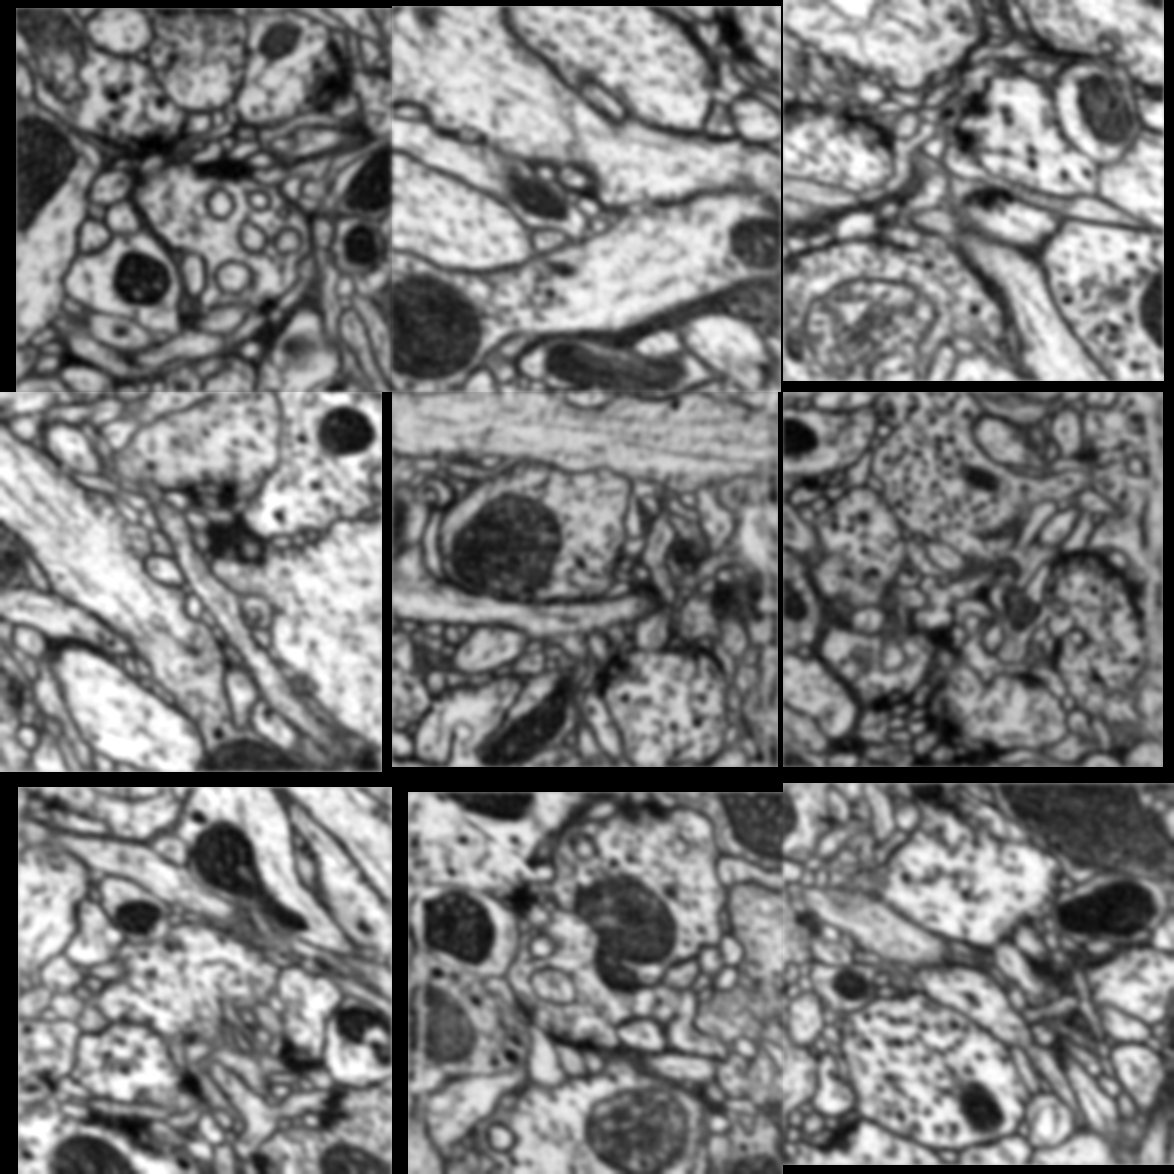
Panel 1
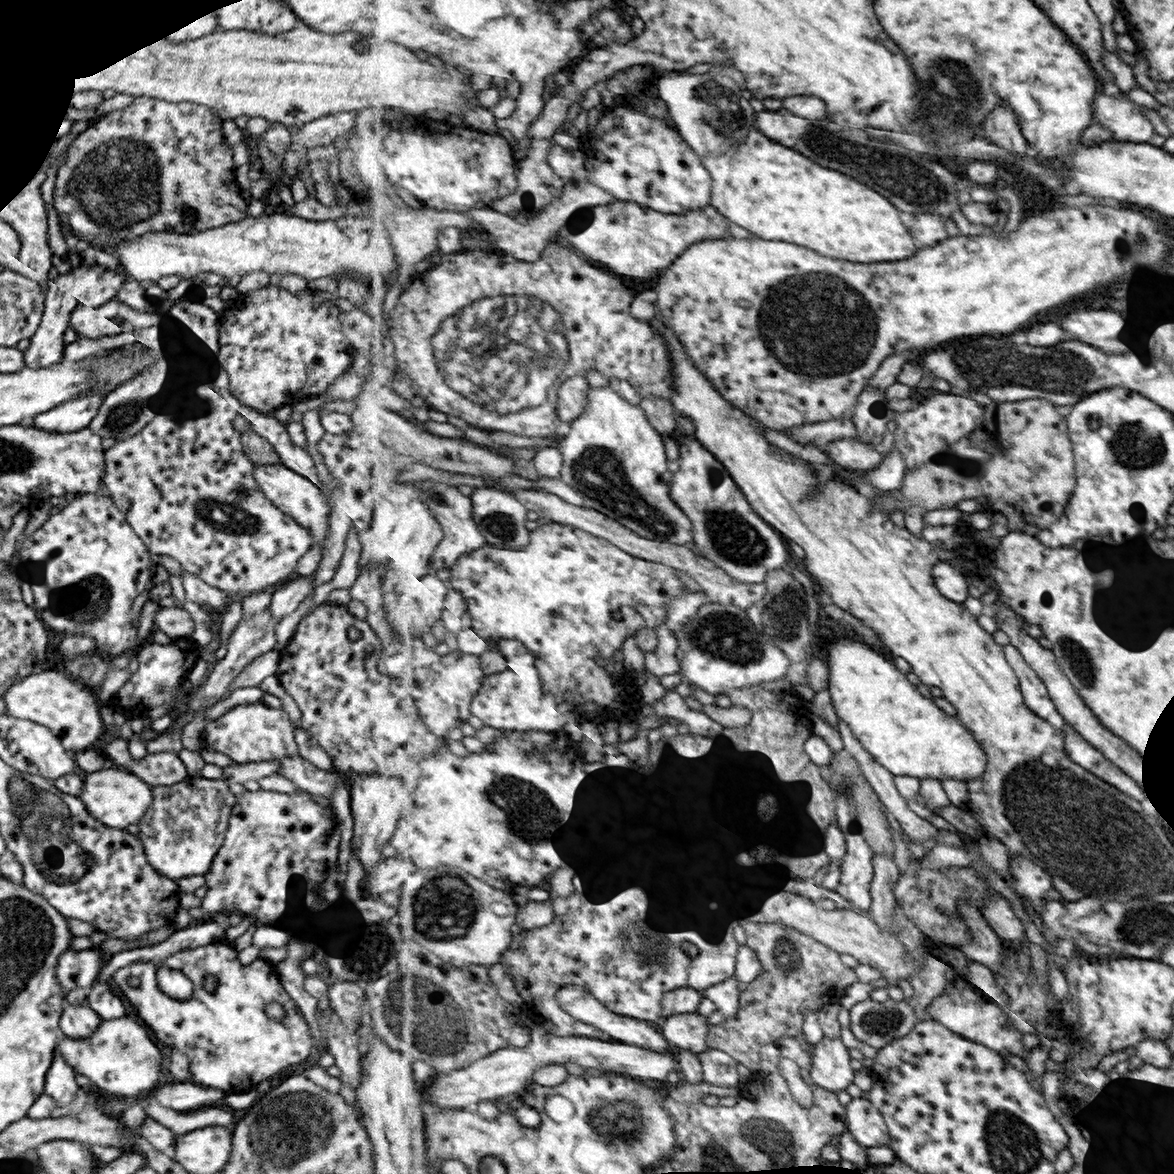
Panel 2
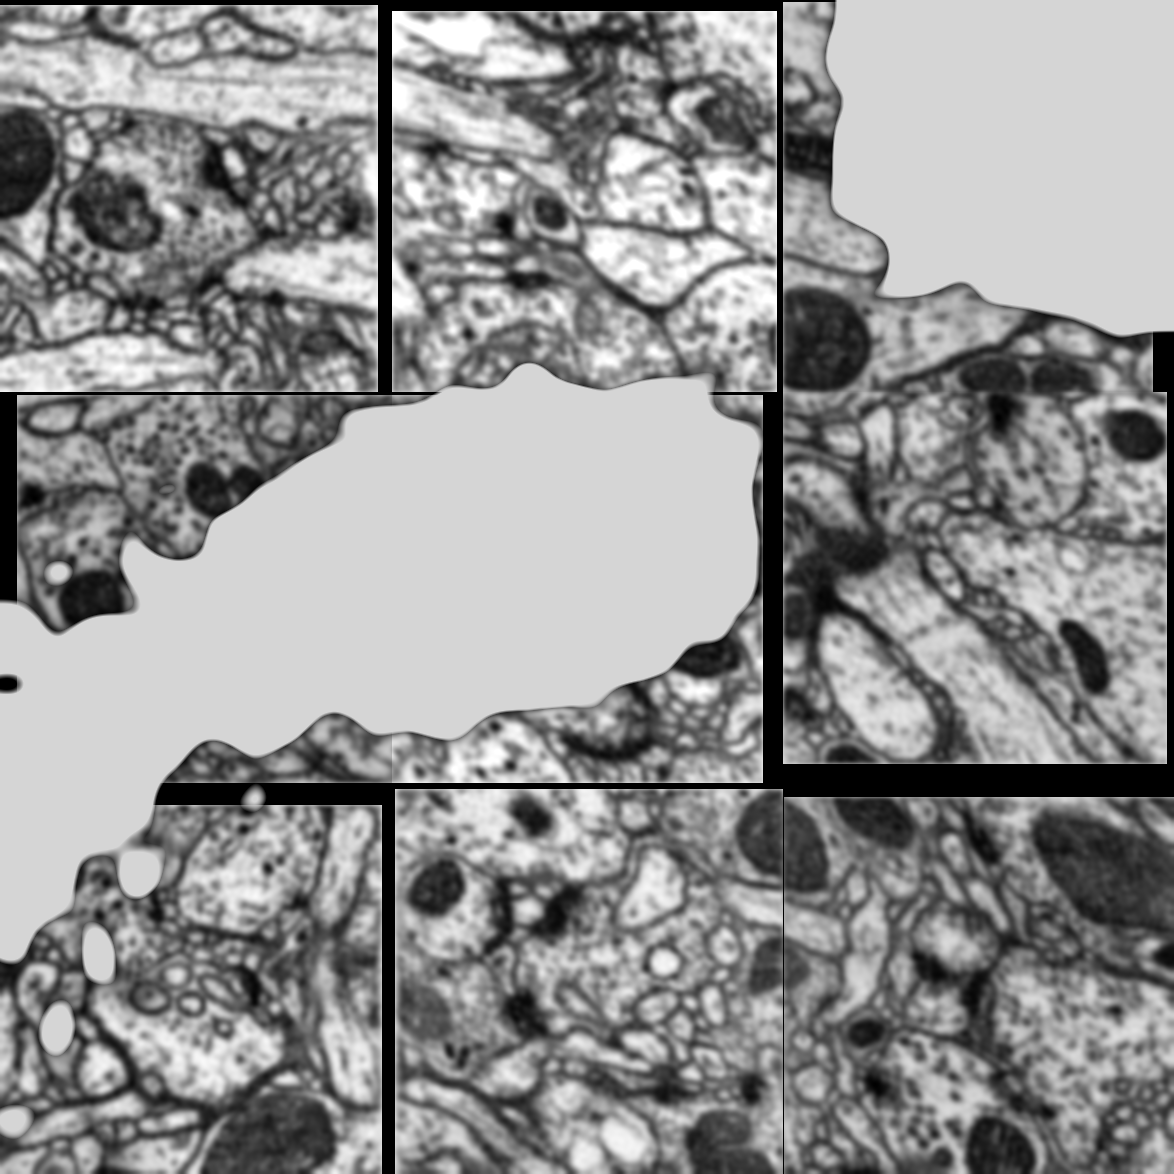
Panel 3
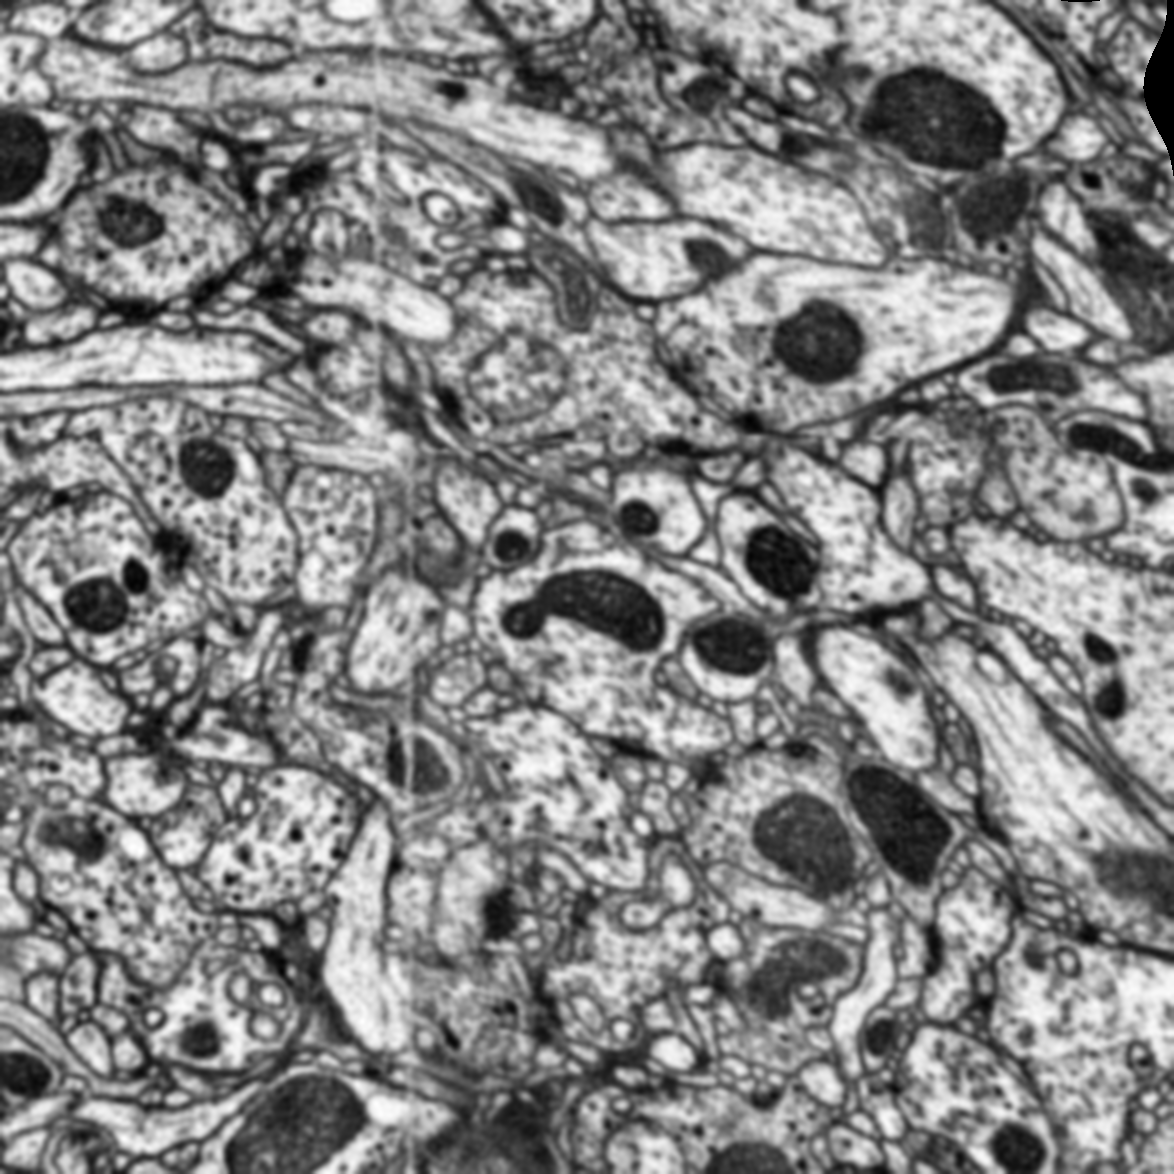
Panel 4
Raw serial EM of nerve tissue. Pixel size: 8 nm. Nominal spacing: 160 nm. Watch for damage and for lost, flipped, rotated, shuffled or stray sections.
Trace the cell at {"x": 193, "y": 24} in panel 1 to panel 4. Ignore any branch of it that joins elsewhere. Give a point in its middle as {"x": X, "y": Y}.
{"x": 181, "y": 837}

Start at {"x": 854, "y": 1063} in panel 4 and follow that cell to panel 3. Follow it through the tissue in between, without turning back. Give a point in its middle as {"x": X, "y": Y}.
{"x": 870, "y": 931}

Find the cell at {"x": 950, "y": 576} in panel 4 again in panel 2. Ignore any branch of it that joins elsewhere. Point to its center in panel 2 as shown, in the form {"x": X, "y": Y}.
{"x": 950, "y": 582}

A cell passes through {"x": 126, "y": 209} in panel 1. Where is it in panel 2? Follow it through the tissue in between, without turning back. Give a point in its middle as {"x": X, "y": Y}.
{"x": 101, "y": 999}

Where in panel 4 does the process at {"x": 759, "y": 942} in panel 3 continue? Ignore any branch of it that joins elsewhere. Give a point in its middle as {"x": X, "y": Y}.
{"x": 766, "y": 981}

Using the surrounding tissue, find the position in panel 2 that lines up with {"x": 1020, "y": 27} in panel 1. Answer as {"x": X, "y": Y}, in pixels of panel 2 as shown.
{"x": 637, "y": 41}

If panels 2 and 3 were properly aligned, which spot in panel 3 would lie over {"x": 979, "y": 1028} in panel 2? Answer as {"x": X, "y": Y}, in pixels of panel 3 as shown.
{"x": 965, "y": 1030}

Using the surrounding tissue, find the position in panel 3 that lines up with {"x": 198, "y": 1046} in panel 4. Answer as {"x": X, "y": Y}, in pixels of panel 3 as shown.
{"x": 171, "y": 1067}

